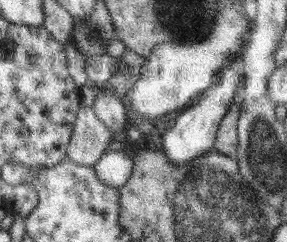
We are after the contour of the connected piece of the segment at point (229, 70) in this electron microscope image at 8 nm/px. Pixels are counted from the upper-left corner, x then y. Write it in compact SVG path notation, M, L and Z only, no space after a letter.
M249 40L241 45L241 49L235 55L231 55L230 63L224 66L224 69L218 74L218 81L215 86L203 90L197 99L175 118L175 124L171 125L170 129L161 135L162 150L164 150L171 164L179 166L190 162L205 152L212 151L217 131L221 126L221 120L231 110L230 106L233 104L237 86L244 77L242 61L243 52L247 50L247 44L249 44Z

